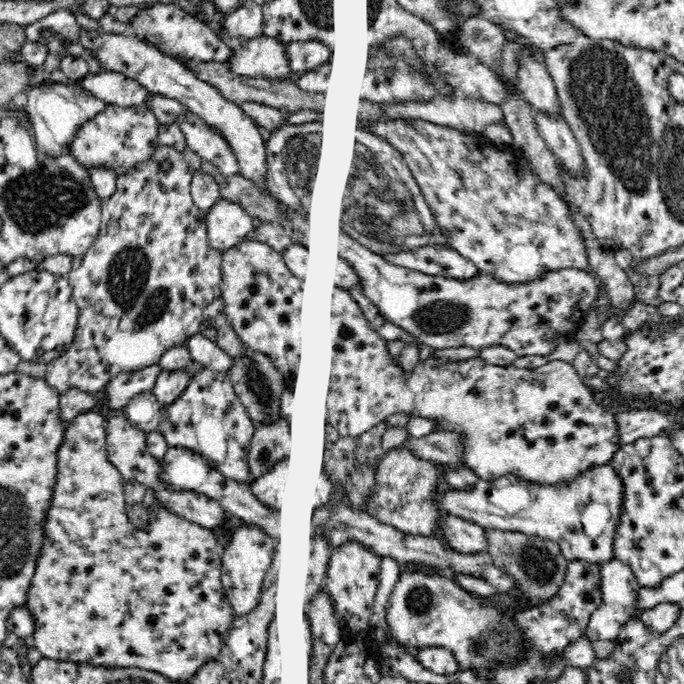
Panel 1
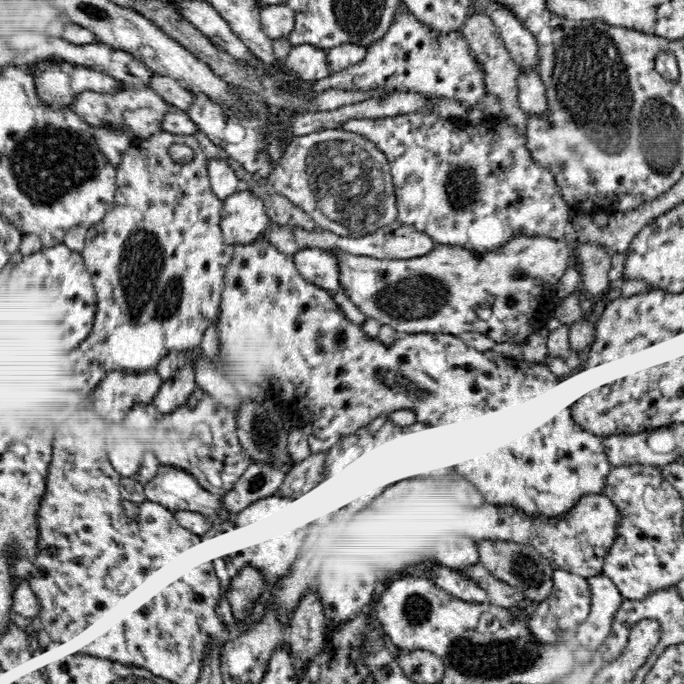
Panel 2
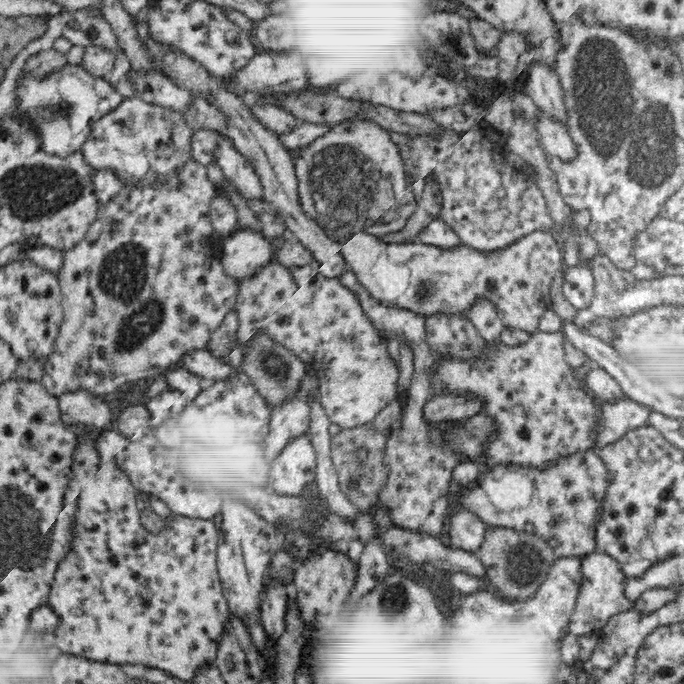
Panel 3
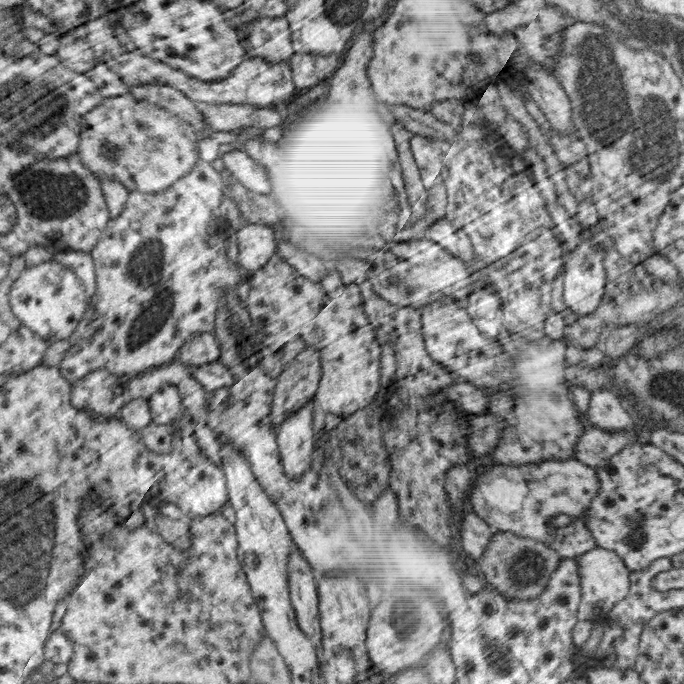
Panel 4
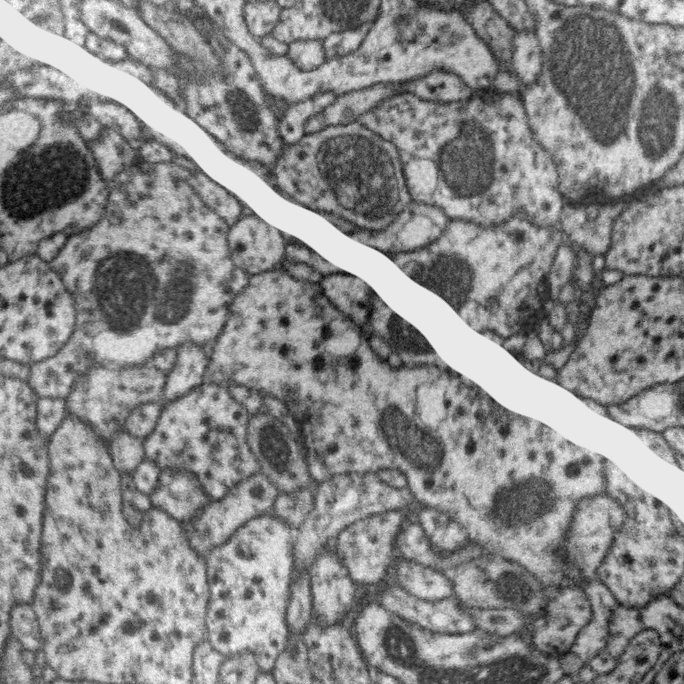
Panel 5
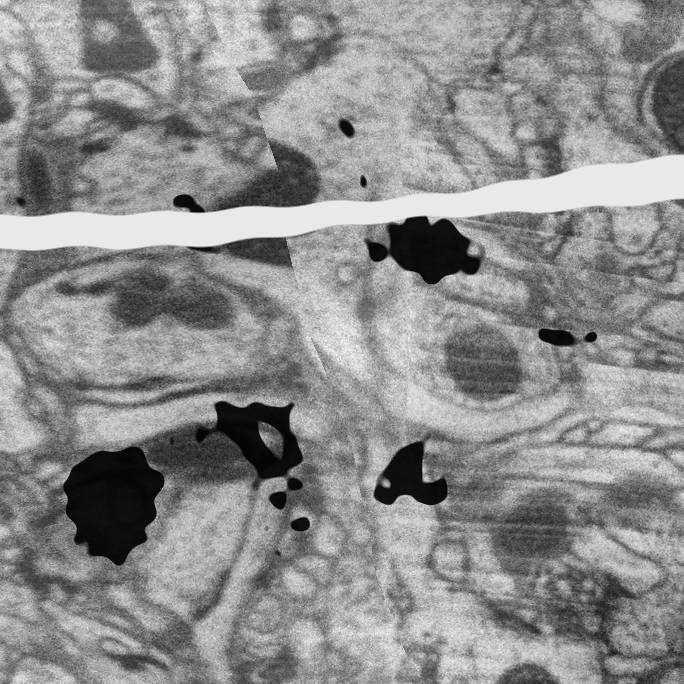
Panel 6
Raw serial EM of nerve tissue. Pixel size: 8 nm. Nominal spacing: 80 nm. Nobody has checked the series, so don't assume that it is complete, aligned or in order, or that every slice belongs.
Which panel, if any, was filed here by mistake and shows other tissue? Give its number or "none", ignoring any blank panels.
6

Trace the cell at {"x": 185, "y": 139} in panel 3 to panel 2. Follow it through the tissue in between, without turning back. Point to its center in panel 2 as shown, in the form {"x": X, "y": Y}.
{"x": 136, "y": 113}

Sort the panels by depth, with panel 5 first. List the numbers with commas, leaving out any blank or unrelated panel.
5, 2, 1, 3, 4

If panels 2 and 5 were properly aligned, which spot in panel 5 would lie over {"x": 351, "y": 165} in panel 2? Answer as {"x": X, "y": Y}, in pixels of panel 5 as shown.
{"x": 360, "y": 154}

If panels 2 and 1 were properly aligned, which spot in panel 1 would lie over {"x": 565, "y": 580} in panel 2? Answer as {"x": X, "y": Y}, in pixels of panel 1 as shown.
{"x": 576, "y": 567}

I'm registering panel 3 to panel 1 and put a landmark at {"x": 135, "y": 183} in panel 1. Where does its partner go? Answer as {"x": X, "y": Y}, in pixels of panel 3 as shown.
{"x": 144, "y": 184}

